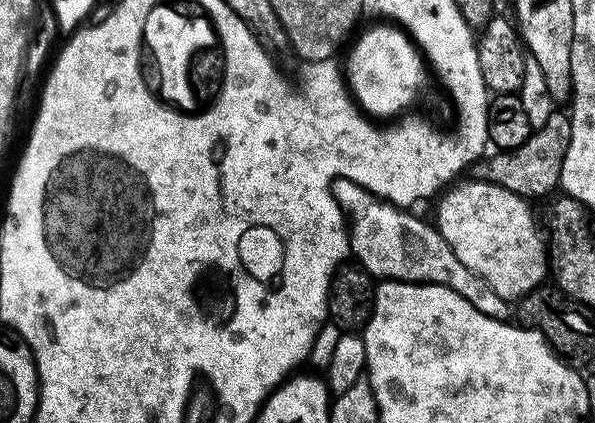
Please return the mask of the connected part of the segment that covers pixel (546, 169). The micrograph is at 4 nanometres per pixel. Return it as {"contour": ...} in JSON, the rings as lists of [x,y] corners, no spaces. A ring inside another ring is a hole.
{"contour":[[[554,111],[542,127],[532,130],[530,139],[522,147],[502,149],[485,156],[471,166],[470,173],[477,181],[489,181],[503,189],[509,189],[525,199],[544,197],[547,193],[557,192],[562,175],[562,159],[570,147],[570,127],[572,118],[567,112]]]}

